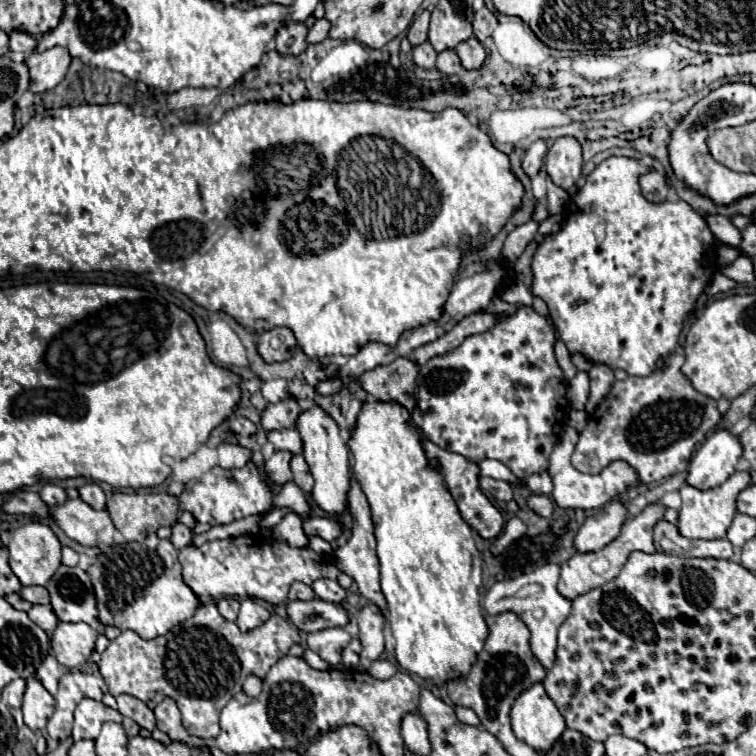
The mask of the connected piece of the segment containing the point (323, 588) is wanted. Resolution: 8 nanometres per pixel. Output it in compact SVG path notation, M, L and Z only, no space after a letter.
M315 580L311 588L315 590L315 596L325 602L341 602L347 594L337 580Z

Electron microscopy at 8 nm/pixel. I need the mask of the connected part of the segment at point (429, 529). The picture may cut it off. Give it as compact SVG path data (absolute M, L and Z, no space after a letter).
M363 402L357 414L357 422L351 430L351 436L347 440L347 448L351 452L351 472L355 476L355 480L359 482L363 494L369 500L369 508L371 508L371 520L375 526L375 538L377 538L377 556L381 562L381 590L385 594L387 600L387 608L389 608L389 624L395 636L395 656L397 662L403 670L407 670L409 674L417 674L421 678L425 678L427 682L433 684L443 684L447 680L465 676L471 668L471 664L475 662L477 654L483 650L485 638L487 638L487 624L483 618L483 610L479 606L479 586L481 586L481 554L475 548L475 538L471 528L467 526L467 522L461 518L457 504L453 500L453 496L449 494L447 486L445 486L445 478L439 470L437 464L433 464L423 450L423 432L421 428L417 428L411 420L411 412L407 408L403 408L397 402Z

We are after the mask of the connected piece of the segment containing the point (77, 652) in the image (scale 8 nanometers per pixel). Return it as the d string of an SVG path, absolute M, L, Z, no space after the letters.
M59 622L51 636L51 648L59 664L75 668L89 660L91 652L95 650L95 640L97 632L85 622Z

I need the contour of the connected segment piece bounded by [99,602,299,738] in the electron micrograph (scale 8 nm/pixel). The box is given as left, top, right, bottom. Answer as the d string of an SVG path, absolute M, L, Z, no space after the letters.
M215 602L201 604L193 618L187 622L175 626L165 636L143 640L131 630L123 630L115 640L109 642L107 650L101 654L99 670L109 686L109 692L113 696L119 694L131 694L143 702L151 700L155 692L163 692L165 696L173 698L181 710L183 726L189 730L189 734L199 738L217 738L219 736L219 714L225 708L225 704L233 698L233 694L241 692L241 686L249 674L255 674L259 678L265 678L269 668L287 654L291 644L299 642L299 630L291 626L287 618L281 618L273 614L265 624L259 628L253 628L251 632L241 632L235 622L225 620L219 612Z

